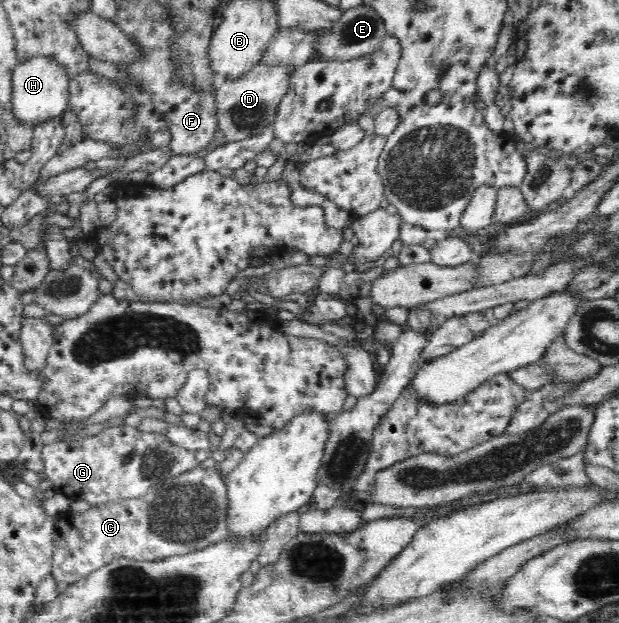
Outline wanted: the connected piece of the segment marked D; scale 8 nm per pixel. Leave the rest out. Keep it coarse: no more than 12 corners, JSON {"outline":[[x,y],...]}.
{"outline":[[259,63],[219,81],[219,130],[230,144],[274,126],[296,66]]}

